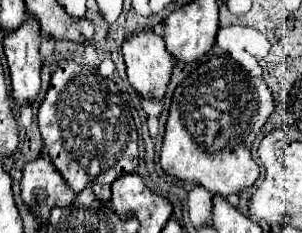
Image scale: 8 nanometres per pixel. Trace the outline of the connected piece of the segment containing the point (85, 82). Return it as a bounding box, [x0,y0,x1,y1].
[38,60,138,202]

